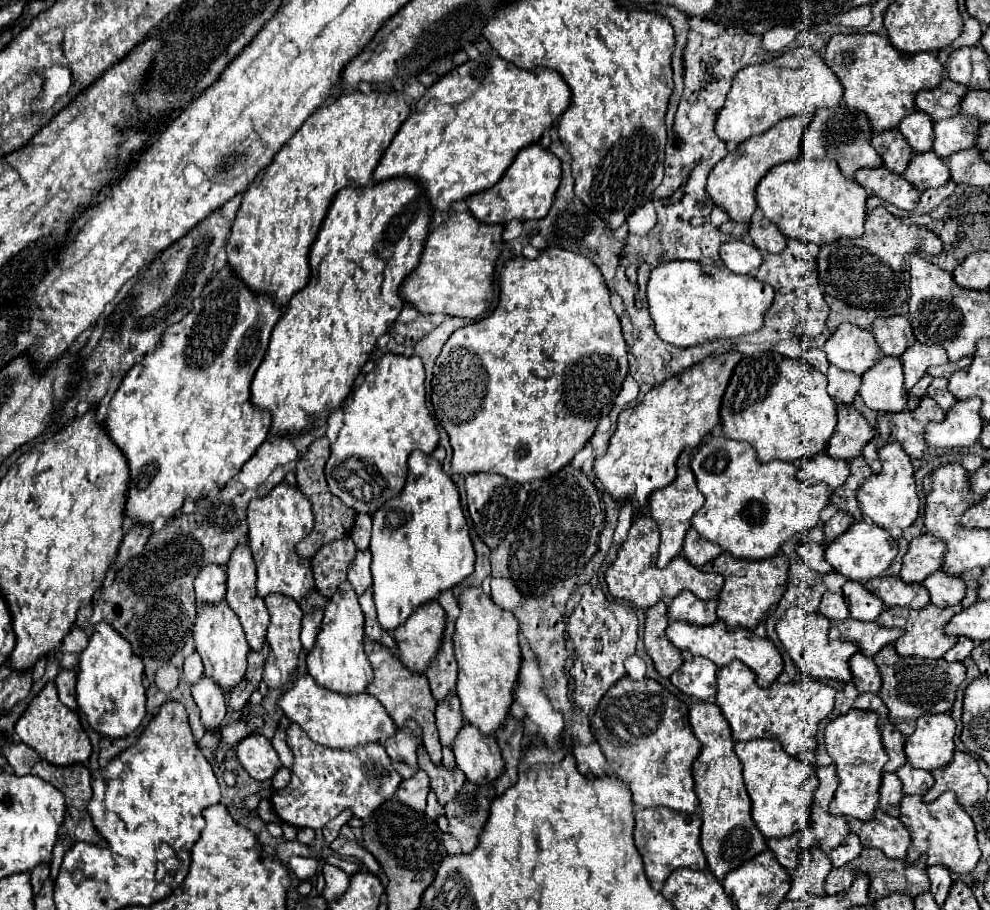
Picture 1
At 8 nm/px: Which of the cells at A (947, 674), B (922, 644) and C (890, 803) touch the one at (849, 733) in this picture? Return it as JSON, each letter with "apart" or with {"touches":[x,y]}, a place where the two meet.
{"A":{"touches":[869,710]},"B":"apart","C":{"touches":[878,790]}}

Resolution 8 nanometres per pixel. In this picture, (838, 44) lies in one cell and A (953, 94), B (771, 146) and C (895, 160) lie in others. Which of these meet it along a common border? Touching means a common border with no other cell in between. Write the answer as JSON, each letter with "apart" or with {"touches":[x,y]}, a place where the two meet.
{"A":{"touches":[926,88]},"B":"apart","C":{"touches":[885,129]}}

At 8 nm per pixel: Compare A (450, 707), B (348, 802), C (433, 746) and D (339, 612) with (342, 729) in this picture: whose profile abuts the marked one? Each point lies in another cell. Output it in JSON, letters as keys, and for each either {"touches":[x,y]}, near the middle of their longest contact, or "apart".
{"A":"apart","B":{"touches":[328,746]},"C":{"touches":[383,706]},"D":{"touches":[331,689]}}

